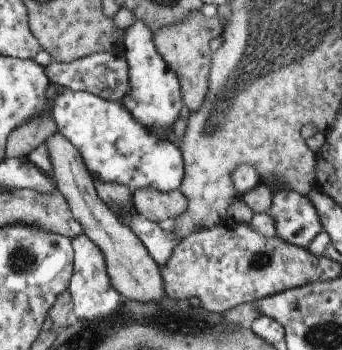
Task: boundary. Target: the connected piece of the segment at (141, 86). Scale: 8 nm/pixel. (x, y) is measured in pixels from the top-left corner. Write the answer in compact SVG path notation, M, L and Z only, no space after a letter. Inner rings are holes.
M137 19L124 34L126 61L128 62L128 75L130 91L122 100L122 105L137 119L148 131L173 128L175 119L180 116L179 111L183 106L179 77L173 72L157 52L153 40L153 32L147 23Z

